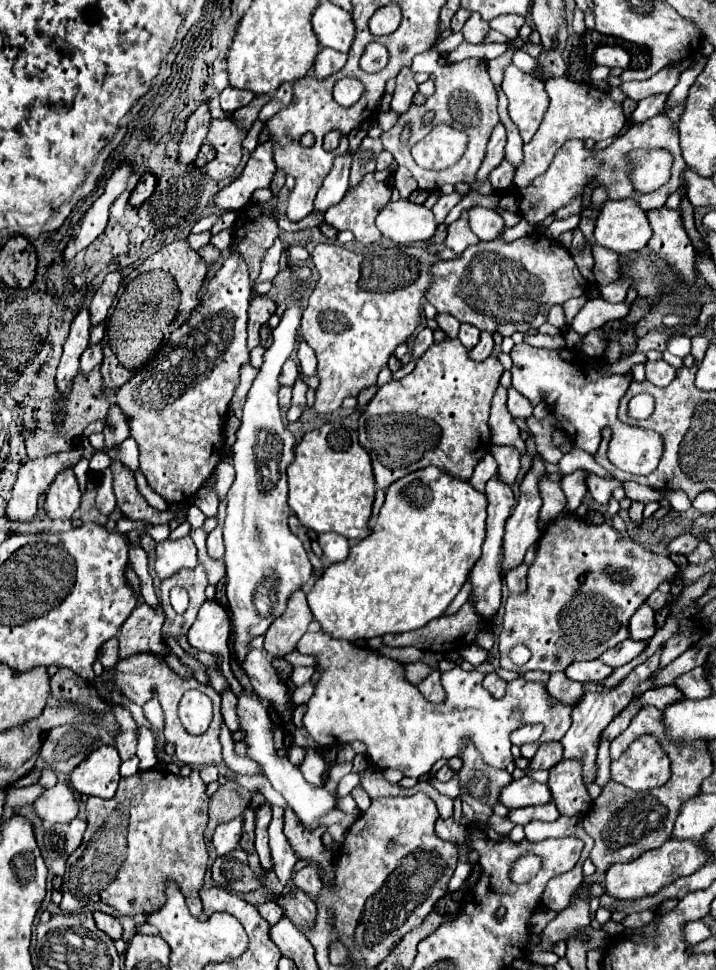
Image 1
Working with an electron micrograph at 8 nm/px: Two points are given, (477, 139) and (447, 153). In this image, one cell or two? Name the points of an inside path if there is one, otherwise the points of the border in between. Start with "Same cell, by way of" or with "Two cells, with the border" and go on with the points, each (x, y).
Two cells, with the border (437, 170), (445, 170), (450, 168), (450, 166), (454, 166), (462, 158), (464, 152), (466, 152), (468, 134), (466, 134), (465, 130), (455, 128)

